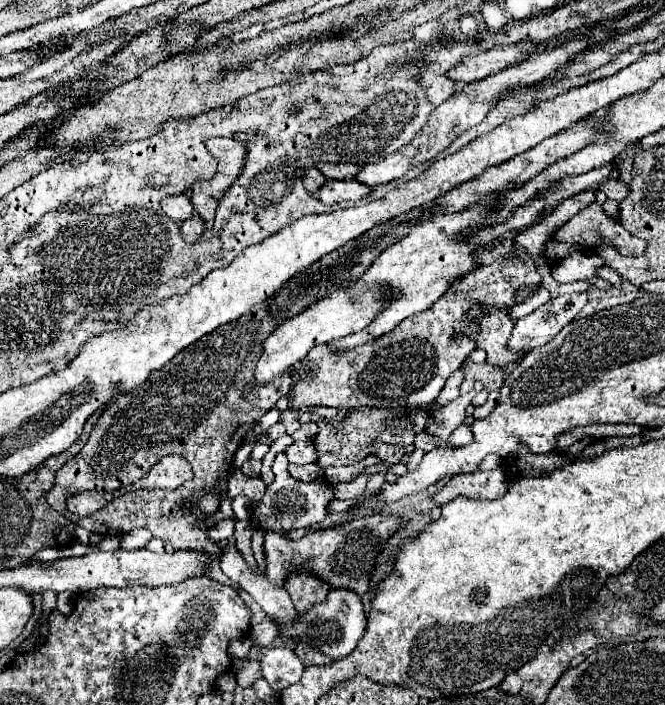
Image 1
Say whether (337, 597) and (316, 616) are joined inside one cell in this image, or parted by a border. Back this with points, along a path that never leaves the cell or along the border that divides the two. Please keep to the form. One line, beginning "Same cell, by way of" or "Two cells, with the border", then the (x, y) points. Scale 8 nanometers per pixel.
Same cell, by way of (330, 611)

